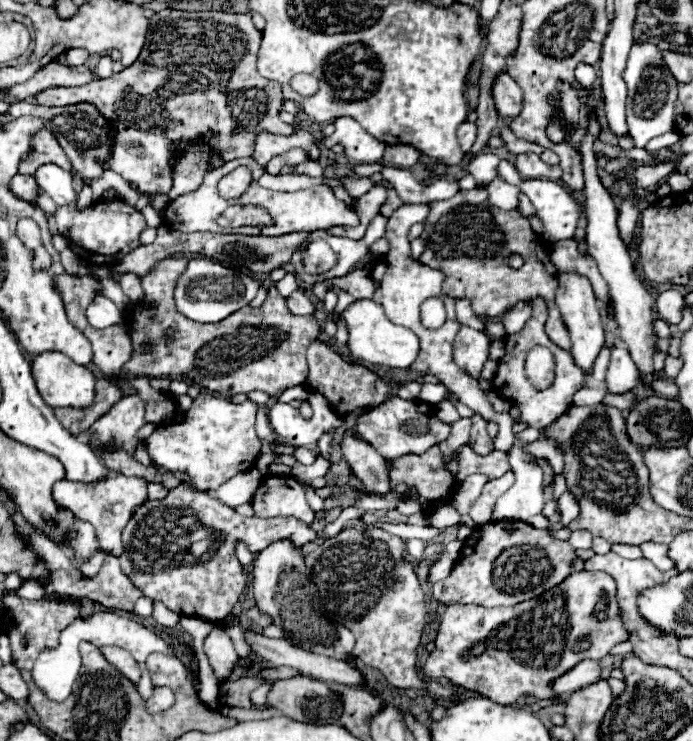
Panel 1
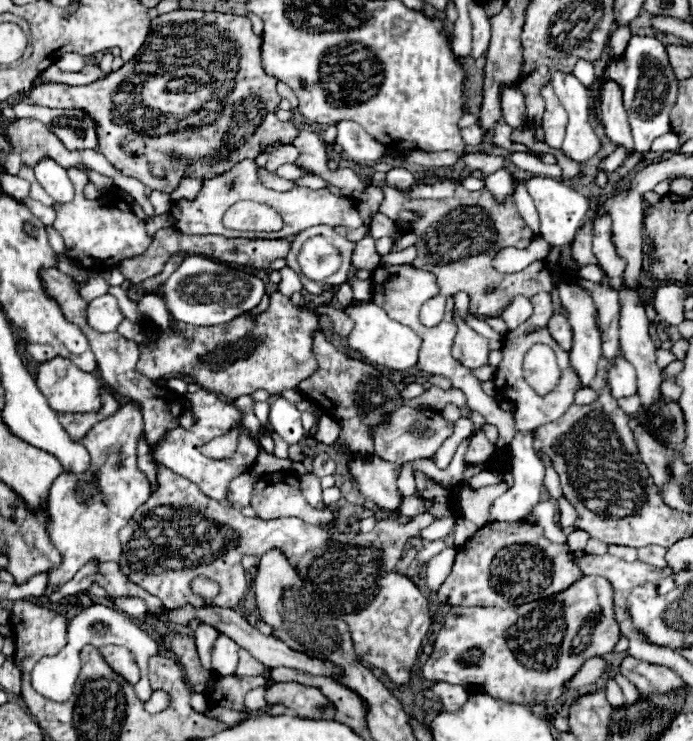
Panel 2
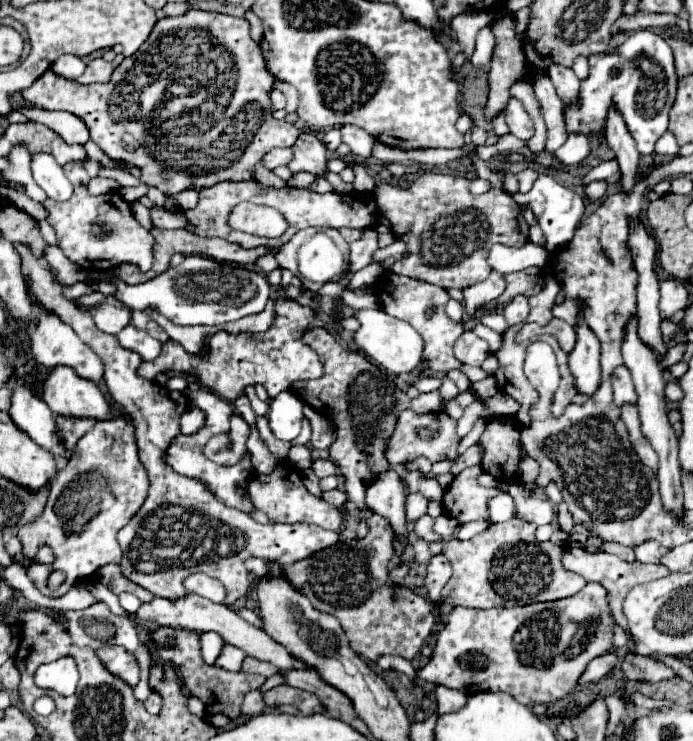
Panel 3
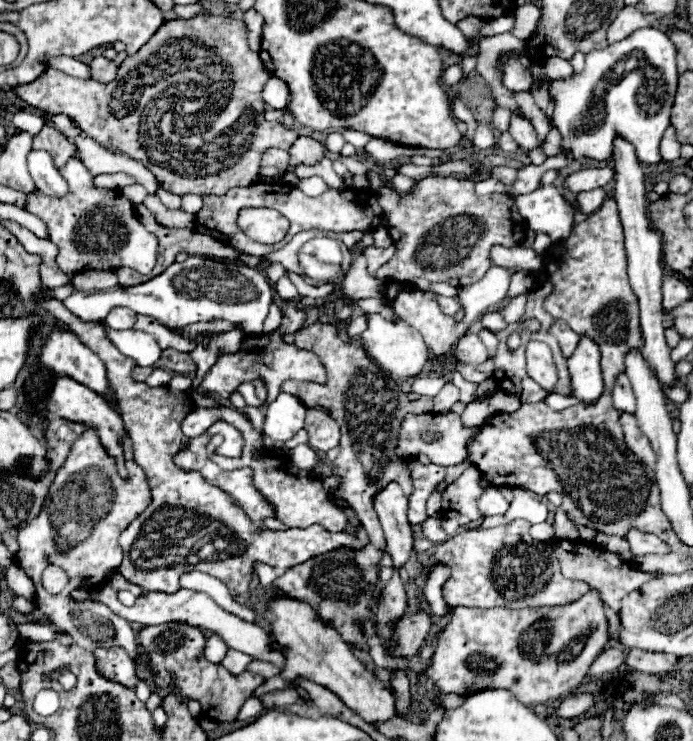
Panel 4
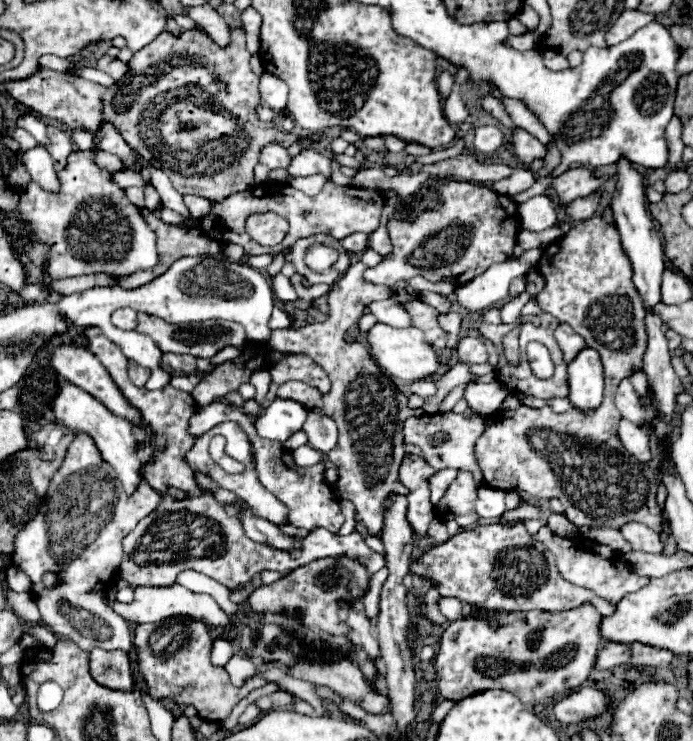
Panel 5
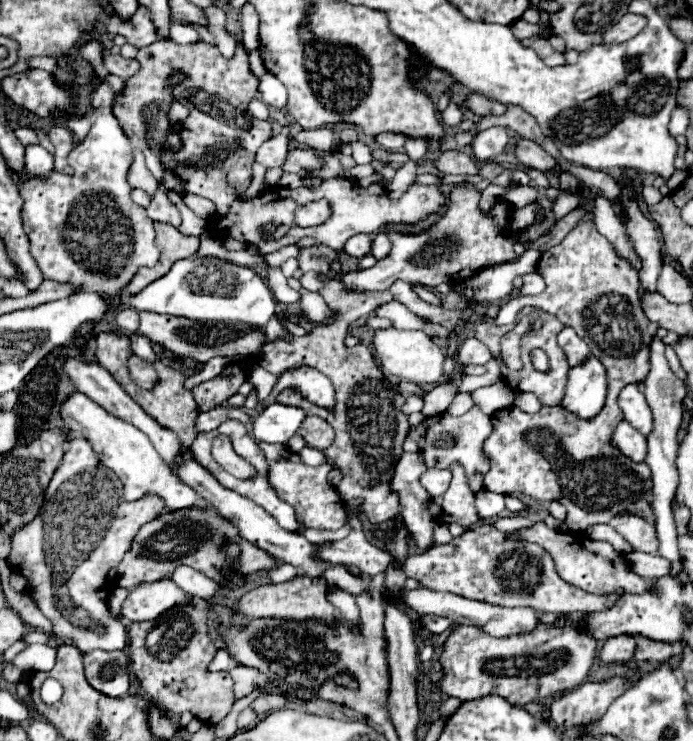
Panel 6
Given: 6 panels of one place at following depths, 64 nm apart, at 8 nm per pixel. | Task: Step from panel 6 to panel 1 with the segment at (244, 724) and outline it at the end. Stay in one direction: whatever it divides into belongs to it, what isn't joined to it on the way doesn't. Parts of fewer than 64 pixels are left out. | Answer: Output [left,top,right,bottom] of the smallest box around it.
[252,682,272,706]

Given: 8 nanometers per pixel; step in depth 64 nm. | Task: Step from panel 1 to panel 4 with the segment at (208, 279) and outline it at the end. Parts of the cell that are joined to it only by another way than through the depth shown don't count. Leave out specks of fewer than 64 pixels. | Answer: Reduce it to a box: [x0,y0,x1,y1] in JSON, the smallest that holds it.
[64,256,272,334]

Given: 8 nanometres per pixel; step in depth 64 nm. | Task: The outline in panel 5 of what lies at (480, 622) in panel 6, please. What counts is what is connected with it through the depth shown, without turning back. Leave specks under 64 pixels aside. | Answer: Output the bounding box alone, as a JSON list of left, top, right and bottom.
[440,598,476,622]

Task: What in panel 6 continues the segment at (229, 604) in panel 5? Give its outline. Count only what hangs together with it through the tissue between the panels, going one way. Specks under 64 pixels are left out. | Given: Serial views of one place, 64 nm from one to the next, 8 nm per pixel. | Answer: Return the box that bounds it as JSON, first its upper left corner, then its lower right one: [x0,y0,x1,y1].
[172,566,220,598]

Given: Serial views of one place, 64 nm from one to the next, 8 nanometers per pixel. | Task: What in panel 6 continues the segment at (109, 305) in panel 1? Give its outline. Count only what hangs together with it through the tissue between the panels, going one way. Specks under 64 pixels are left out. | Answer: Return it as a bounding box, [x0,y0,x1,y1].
[114,308,140,332]

